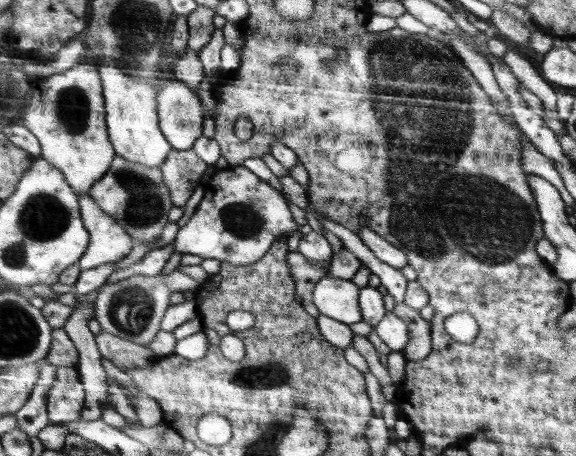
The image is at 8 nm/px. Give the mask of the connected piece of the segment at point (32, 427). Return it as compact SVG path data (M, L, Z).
M49 362L41 367L41 378L30 397L28 404L17 413L19 428L29 435L40 436L40 433L51 425L49 417L49 394L52 386L56 384L56 368Z

